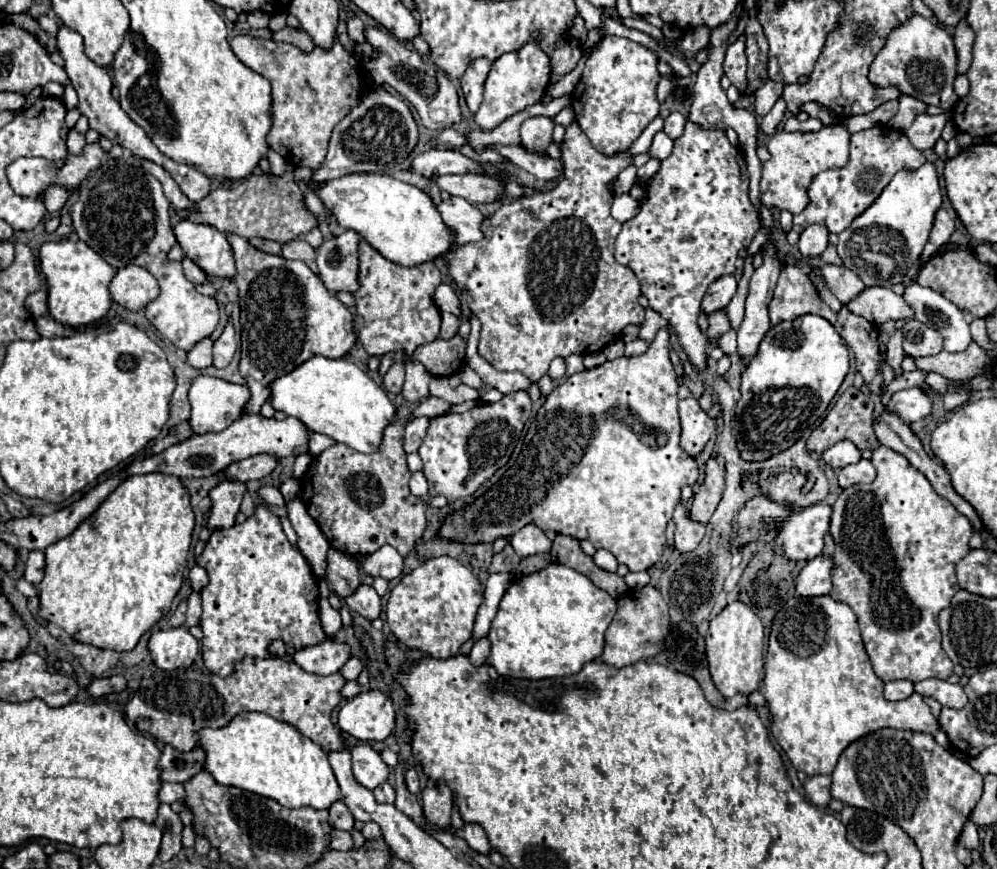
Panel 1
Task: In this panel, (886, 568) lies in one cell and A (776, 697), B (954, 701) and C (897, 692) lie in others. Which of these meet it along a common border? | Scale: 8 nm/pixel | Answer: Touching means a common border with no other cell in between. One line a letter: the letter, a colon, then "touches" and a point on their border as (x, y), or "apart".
A: touches (861, 636)
B: touches (931, 677)
C: touches (900, 679)

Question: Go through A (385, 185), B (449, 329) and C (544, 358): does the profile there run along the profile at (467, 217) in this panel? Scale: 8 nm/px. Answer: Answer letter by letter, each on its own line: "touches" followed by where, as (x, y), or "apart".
A: touches (447, 225)
B: apart
C: touches (475, 241)

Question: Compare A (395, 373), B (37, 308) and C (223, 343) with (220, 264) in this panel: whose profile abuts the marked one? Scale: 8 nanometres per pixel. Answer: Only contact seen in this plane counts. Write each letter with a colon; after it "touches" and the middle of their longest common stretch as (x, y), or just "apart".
A: apart
B: apart
C: apart

